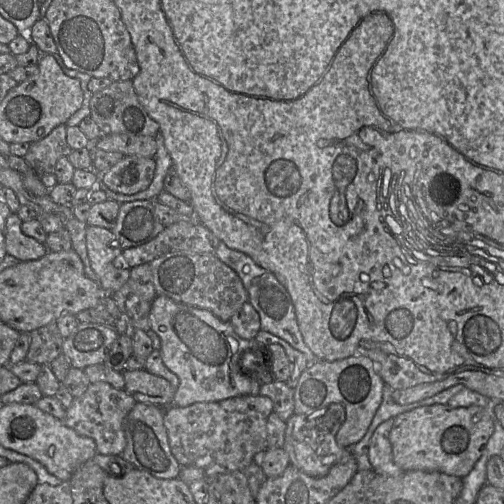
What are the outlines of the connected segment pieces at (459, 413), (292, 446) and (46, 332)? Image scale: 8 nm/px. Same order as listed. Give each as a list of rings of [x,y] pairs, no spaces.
[[[420,406],[393,418],[389,434],[393,461],[404,472],[436,471],[463,478],[481,457],[493,431],[494,415],[488,407]]]
[[[338,403],[330,404],[325,413],[321,414],[293,414],[286,420],[283,449],[289,457],[289,464],[311,477],[323,477],[330,468],[339,463],[342,458],[350,455],[351,449],[343,449],[337,442],[335,435],[345,419],[343,407]]]
[[[50,322],[30,332],[30,346],[26,360],[42,364],[50,364],[62,353],[64,338],[56,322]]]

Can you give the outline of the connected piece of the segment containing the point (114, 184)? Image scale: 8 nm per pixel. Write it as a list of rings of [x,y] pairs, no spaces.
[[[125,155],[100,176],[102,183],[112,191],[135,194],[149,187],[154,178],[155,168],[155,158]]]

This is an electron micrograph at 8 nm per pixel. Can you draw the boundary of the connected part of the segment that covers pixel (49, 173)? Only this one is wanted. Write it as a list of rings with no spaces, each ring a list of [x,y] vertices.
[[[61,124],[45,138],[30,143],[23,157],[48,189],[58,183],[55,176],[55,165],[58,159],[62,156],[67,157],[72,151],[66,140],[66,129],[67,124]]]

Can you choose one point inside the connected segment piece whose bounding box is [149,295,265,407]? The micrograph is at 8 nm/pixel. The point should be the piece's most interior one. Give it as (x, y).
(204, 352)

